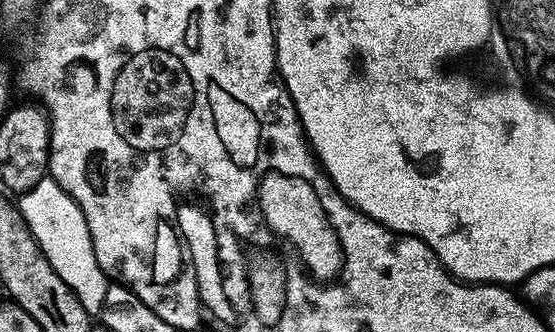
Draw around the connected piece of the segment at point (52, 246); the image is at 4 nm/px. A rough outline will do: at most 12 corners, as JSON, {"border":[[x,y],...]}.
{"border":[[48,175],[17,208],[87,313],[109,278],[81,207]]}

